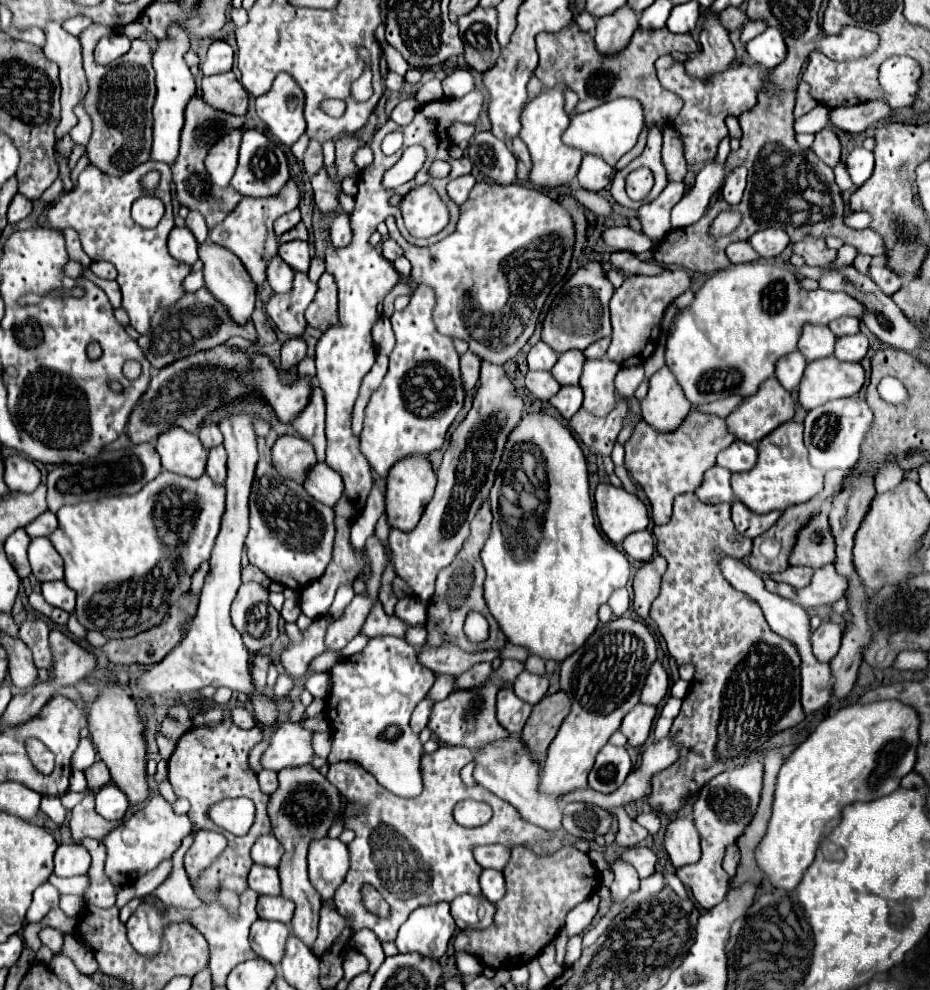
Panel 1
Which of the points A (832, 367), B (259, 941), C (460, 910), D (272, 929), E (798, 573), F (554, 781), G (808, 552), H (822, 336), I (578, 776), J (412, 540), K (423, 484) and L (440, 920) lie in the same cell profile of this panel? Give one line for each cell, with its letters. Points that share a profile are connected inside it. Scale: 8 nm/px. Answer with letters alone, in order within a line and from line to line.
A
B D
C
E
F I
G
H
J
K
L

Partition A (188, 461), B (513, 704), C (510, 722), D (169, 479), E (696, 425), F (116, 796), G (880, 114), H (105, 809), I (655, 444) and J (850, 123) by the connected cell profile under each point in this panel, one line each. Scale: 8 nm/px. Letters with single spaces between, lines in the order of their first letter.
A
B C
D
E I
F H
G J

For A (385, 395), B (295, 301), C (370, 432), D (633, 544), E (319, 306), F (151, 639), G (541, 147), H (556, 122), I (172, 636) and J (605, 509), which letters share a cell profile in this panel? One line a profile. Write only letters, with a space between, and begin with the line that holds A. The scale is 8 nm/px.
A C
B
D
E
F I
G H
J

